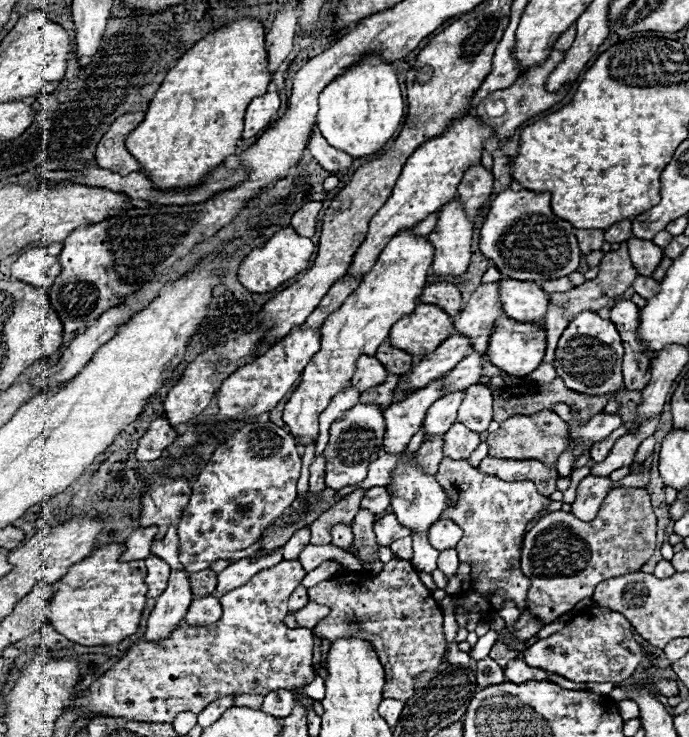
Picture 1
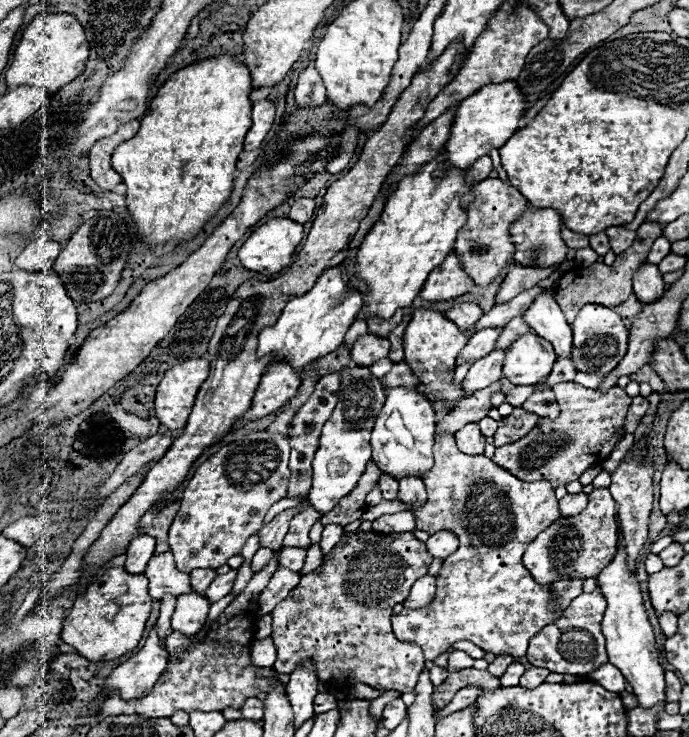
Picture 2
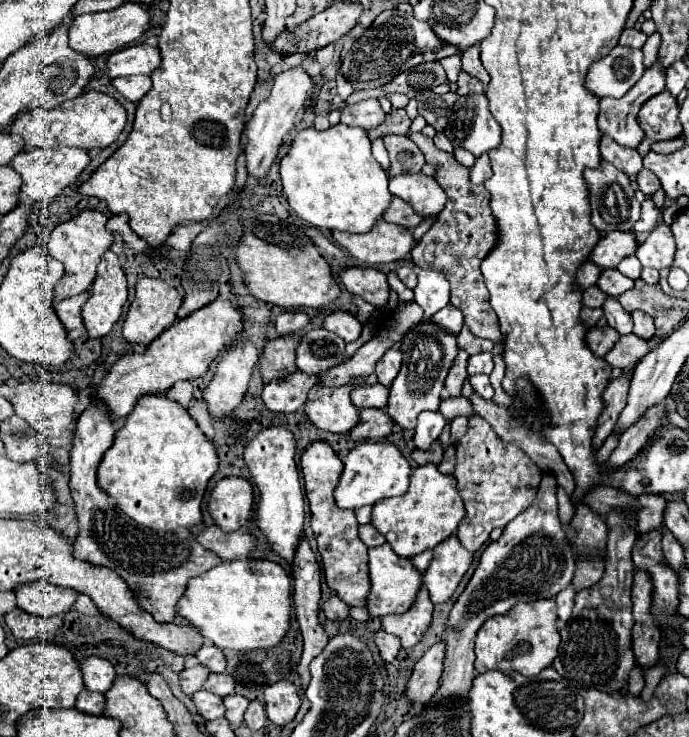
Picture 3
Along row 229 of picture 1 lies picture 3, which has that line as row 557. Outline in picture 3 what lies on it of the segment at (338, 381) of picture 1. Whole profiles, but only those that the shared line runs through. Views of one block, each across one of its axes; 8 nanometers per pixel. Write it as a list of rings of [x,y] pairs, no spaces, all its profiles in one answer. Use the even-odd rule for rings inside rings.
[[[434,464],[412,470],[410,488],[400,498],[388,498],[374,504],[372,526],[378,528],[398,556],[412,558],[450,538],[464,520],[464,500],[452,474],[442,474]]]

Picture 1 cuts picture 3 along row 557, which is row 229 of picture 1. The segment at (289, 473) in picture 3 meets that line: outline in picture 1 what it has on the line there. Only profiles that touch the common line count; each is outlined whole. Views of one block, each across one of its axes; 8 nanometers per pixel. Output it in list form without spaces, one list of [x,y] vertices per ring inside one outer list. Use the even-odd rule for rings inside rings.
[[[286,226],[286,228],[278,230],[276,234],[272,234],[272,238],[268,238],[262,246],[250,250],[250,254],[242,260],[242,264],[238,268],[238,278],[250,292],[258,292],[258,294],[272,292],[282,282],[290,280],[292,276],[296,276],[298,272],[302,272],[308,266],[312,250],[314,250],[314,244],[310,238],[304,238],[304,236],[296,234],[294,228]]]

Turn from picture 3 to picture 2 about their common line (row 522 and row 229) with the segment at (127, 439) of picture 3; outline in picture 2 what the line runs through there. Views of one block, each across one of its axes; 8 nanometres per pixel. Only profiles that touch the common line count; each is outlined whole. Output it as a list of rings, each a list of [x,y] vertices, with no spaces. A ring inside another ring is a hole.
[[[220,54],[220,56],[214,56],[214,58],[206,58],[206,60],[198,60],[178,72],[174,72],[158,90],[158,94],[154,96],[154,100],[150,102],[150,108],[148,108],[148,114],[146,118],[142,118],[142,124],[140,124],[140,130],[136,132],[136,136],[132,140],[126,140],[124,144],[120,144],[114,152],[112,152],[112,168],[116,172],[120,172],[120,176],[124,178],[124,184],[128,186],[126,190],[126,204],[128,204],[128,212],[134,216],[136,220],[136,228],[138,228],[138,234],[144,238],[146,244],[152,244],[152,246],[160,246],[164,242],[170,242],[170,240],[178,240],[178,244],[194,238],[194,234],[216,214],[216,210],[226,202],[226,198],[230,196],[232,192],[232,174],[236,170],[236,160],[242,152],[242,142],[244,142],[244,136],[250,128],[250,122],[252,122],[252,102],[250,102],[250,92],[252,92],[252,78],[250,78],[250,70],[246,64],[242,64],[234,54]]]

